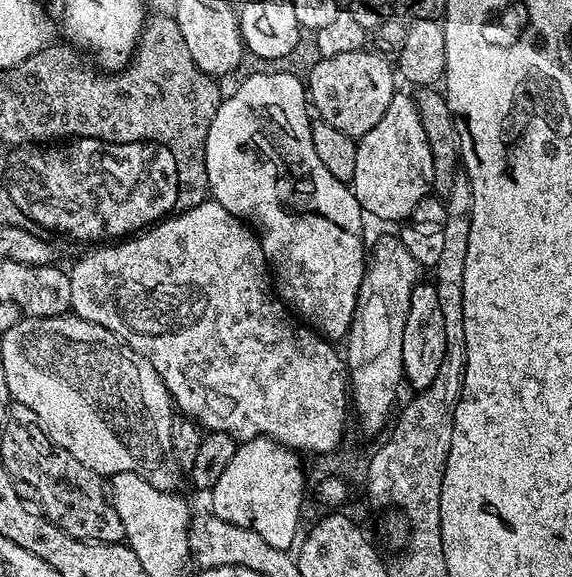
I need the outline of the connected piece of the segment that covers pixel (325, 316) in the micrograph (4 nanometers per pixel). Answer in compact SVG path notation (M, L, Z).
M253 72L234 90L226 95L217 107L215 118L211 122L211 130L207 130L207 142L205 143L205 165L207 166L207 178L210 179L211 196L216 203L222 204L232 216L244 220L252 226L261 242L261 249L271 269L271 280L275 285L275 291L279 299L285 303L285 307L292 310L304 323L308 324L314 332L325 337L330 342L341 342L348 337L349 327L355 314L359 286L365 277L367 263L367 244L361 241L361 219L363 213L361 204L355 198L352 187L349 184L339 182L339 178L331 178L331 173L323 167L323 161L315 154L315 146L311 143L311 108L307 103L307 84L304 79L295 74L263 74Z

